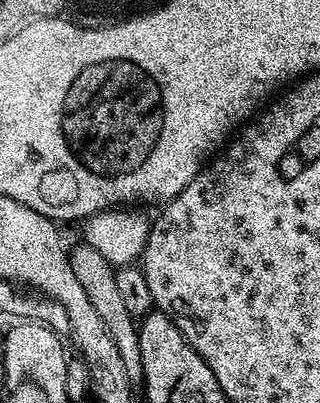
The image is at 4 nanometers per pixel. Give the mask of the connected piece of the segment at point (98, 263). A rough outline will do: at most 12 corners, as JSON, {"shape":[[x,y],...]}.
{"shape":[[77,243],[68,262],[114,339],[130,379],[142,378],[138,321],[126,311],[116,269]]}

